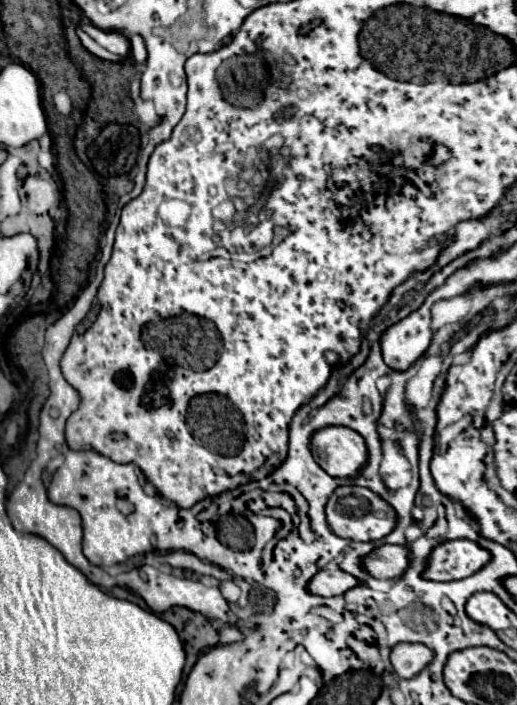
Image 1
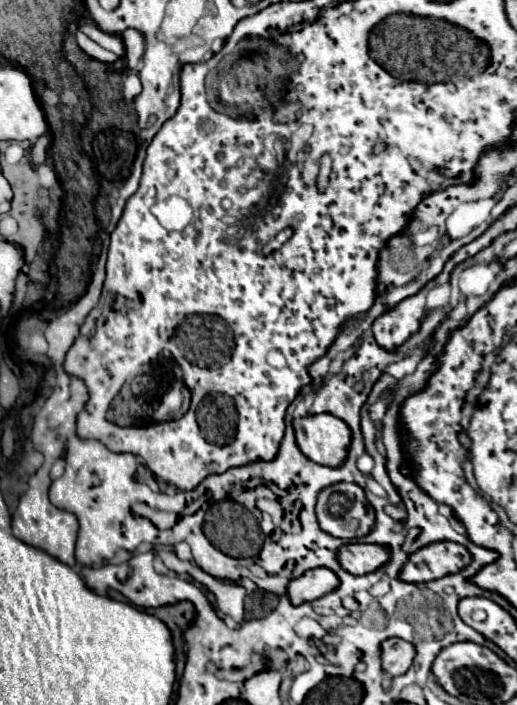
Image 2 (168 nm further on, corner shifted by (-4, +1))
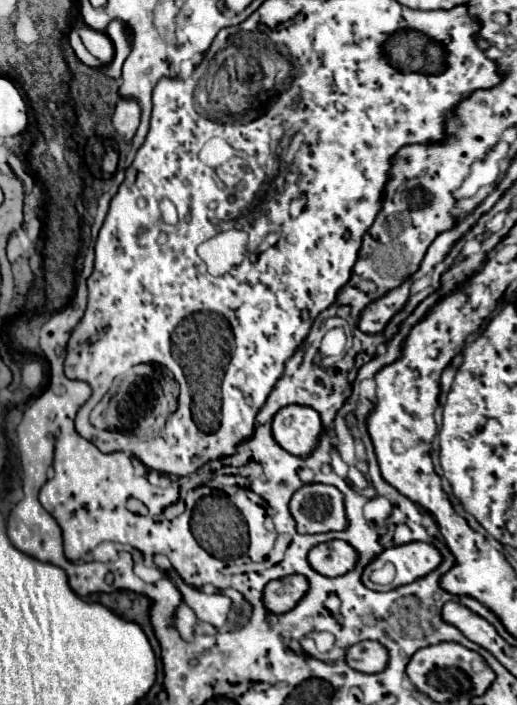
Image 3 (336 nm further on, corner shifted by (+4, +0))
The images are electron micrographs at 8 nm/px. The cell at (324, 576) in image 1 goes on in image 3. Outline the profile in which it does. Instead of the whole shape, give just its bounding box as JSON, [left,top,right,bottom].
[263,574,309,614]

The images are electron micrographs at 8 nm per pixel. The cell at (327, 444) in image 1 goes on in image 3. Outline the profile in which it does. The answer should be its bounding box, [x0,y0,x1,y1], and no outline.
[273,406,323,458]

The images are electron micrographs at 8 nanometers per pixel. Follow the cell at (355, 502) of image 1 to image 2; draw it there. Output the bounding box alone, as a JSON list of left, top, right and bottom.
[315,483,375,539]

